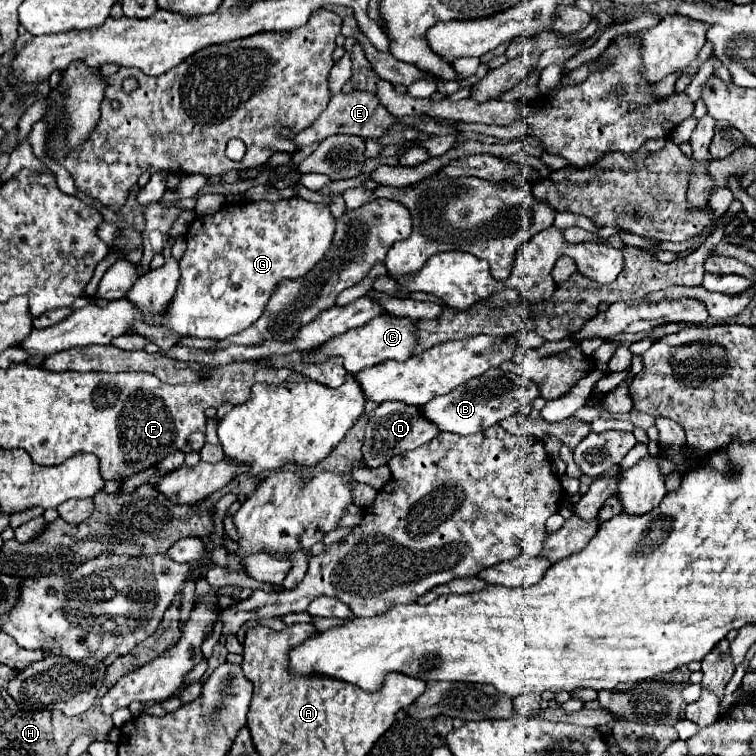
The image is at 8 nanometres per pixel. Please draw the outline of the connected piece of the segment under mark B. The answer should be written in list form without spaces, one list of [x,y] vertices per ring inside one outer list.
[[[489,369],[485,375],[467,381],[465,385],[453,389],[449,395],[441,395],[423,405],[423,415],[433,421],[441,431],[457,433],[457,435],[473,435],[483,431],[507,417],[511,417],[519,407],[533,405],[535,399],[541,397],[541,391],[535,383],[521,379],[515,373],[503,369]]]

